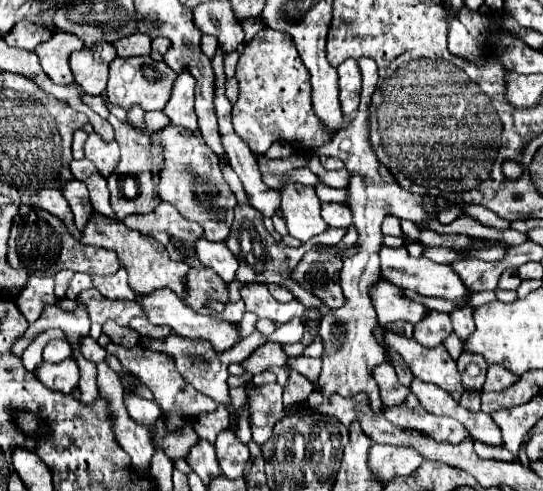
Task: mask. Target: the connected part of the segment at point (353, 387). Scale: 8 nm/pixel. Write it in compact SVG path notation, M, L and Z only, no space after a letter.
M359 59L361 75L363 75L363 93L361 93L361 105L359 113L355 119L341 131L337 131L337 143L327 143L319 151L337 155L347 171L351 173L347 191L349 197L345 205L353 213L353 227L359 233L359 239L355 243L357 253L351 259L345 259L343 271L341 271L341 287L347 297L345 307L333 311L333 315L327 315L321 321L321 341L323 341L323 367L317 379L317 387L325 397L331 397L333 393L337 395L357 395L357 393L367 393L371 401L371 409L379 411L381 409L381 399L379 399L379 387L375 379L371 377L371 371L377 363L385 361L385 349L375 341L373 329L377 325L377 313L371 303L369 287L381 279L381 267L379 267L379 251L383 245L383 233L381 233L381 223L385 215L395 215L403 219L411 219L413 223L417 221L427 221L429 217L423 211L423 199L419 195L413 195L405 189L401 189L397 183L385 183L377 171L379 161L375 157L375 151L369 145L369 101L377 85L377 63L373 59Z

